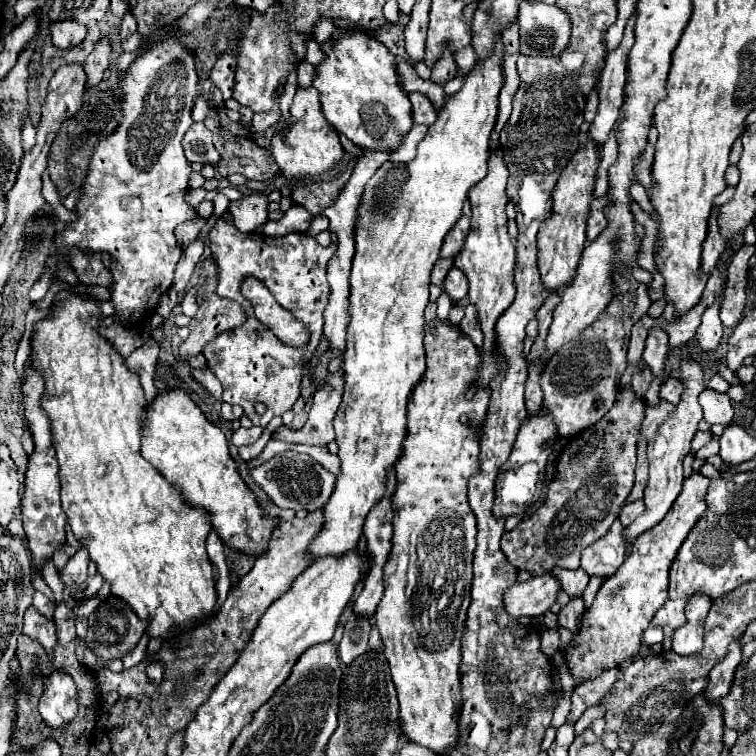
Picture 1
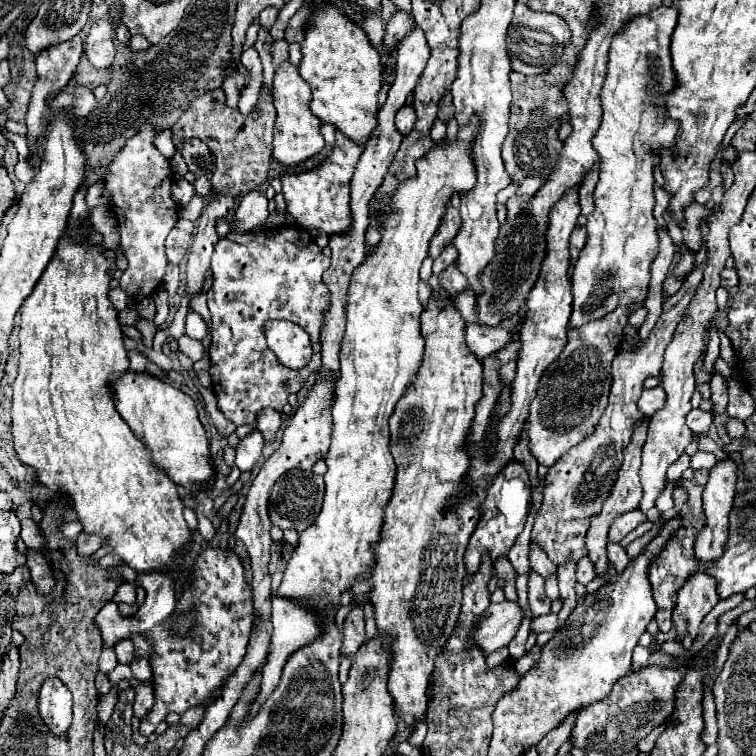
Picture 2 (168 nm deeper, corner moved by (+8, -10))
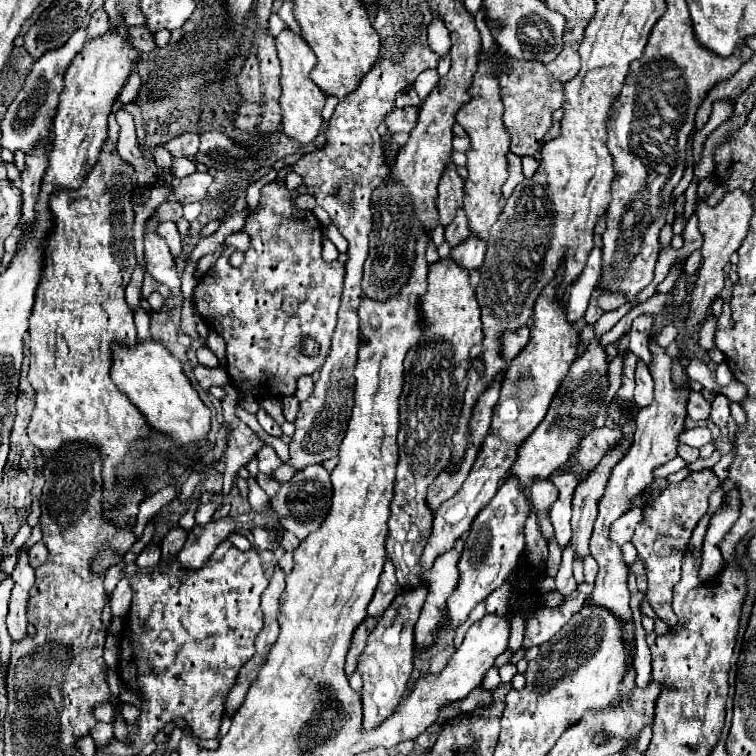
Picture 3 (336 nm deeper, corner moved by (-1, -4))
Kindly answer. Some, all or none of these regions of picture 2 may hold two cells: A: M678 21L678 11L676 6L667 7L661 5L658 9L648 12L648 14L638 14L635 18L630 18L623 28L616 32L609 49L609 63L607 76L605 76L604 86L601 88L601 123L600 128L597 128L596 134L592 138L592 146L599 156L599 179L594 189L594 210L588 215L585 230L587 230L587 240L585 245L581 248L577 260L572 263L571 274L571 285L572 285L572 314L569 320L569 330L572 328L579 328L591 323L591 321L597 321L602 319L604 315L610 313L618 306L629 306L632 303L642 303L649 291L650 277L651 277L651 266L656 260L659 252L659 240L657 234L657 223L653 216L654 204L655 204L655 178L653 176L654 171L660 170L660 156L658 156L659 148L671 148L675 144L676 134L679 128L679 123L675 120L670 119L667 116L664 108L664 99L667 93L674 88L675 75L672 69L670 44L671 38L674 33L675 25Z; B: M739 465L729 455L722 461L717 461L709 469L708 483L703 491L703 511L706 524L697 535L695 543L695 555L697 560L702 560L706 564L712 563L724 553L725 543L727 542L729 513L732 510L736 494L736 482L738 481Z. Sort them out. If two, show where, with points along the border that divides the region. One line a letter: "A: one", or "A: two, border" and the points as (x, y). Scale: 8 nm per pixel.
A: one
B: one

